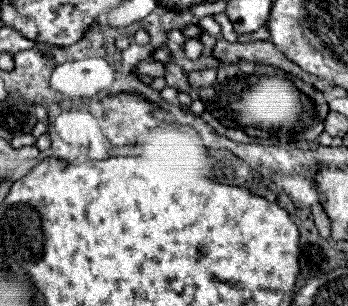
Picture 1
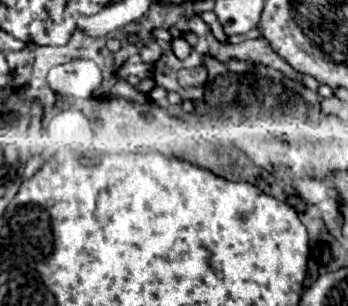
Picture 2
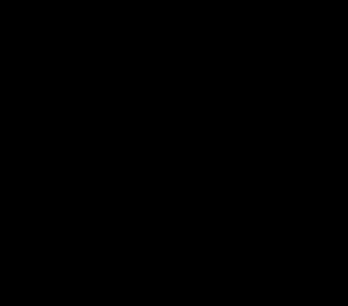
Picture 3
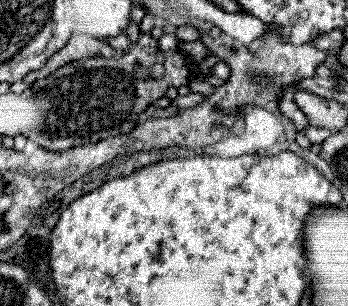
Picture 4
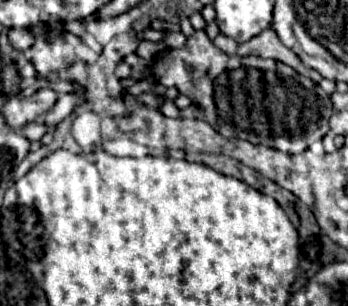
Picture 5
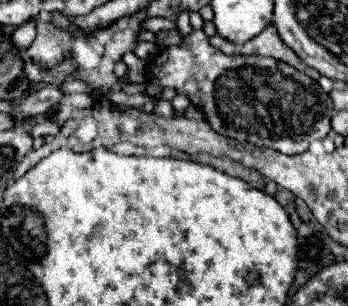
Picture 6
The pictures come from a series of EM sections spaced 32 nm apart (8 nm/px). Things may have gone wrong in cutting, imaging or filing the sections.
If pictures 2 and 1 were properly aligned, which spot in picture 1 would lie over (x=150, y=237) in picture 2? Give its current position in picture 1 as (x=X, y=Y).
(x=141, y=237)

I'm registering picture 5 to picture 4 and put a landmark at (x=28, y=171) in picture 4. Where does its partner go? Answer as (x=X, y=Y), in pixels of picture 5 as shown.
(x=319, y=171)

